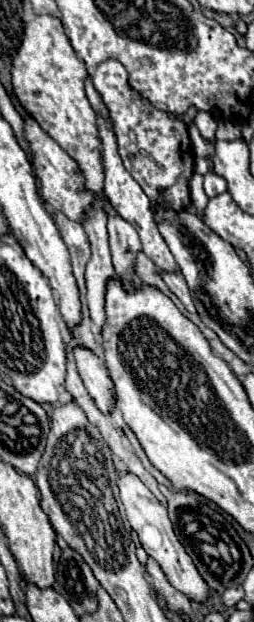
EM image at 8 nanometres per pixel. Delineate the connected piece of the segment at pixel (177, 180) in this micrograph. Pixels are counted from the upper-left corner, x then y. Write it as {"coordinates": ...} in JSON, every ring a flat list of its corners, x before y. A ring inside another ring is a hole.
{"coordinates":[[119,60,101,62,93,72,93,84,109,110,125,170,139,182,143,192,151,198,153,206,165,204,177,214,183,212,191,204,189,178,195,170,195,154,187,134,187,124,179,116,161,112,153,108,149,100,137,96,137,92,129,88,129,72],[129,132,135,134,135,140]]}

